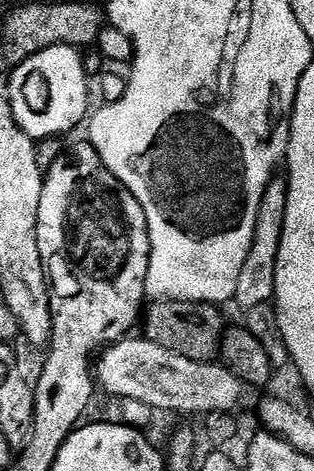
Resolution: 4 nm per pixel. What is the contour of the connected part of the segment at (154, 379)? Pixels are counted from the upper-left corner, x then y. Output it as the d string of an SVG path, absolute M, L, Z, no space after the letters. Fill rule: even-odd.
M134 338L112 343L97 356L96 379L101 390L103 387L122 399L135 399L135 404L155 406L182 415L205 417L213 411L237 412L248 387L221 362L188 361L188 357L180 357L180 353L172 353L148 338Z

